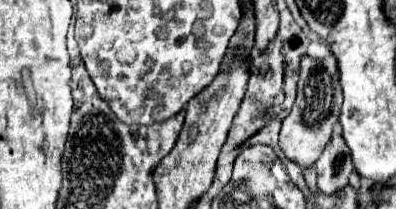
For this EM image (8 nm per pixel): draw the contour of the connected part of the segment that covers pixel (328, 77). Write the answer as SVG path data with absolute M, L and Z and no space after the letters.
M302 56L300 60L300 80L298 80L298 98L294 102L292 112L282 122L280 130L280 150L294 160L302 170L314 166L320 158L324 146L330 142L332 126L340 116L342 106L342 88L338 82L338 68L334 58L316 60L310 56Z

